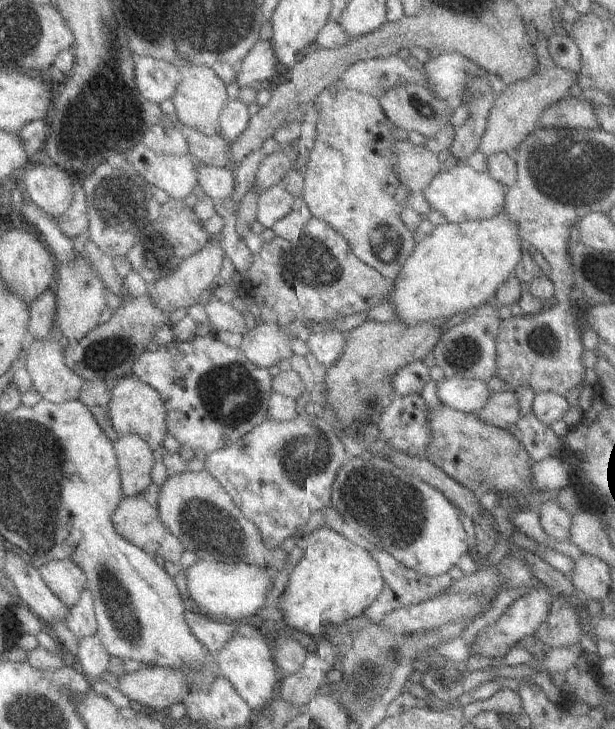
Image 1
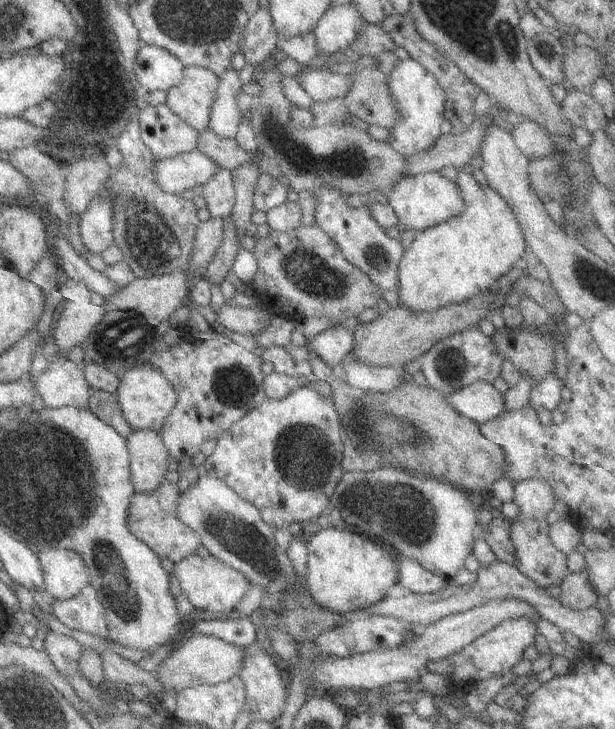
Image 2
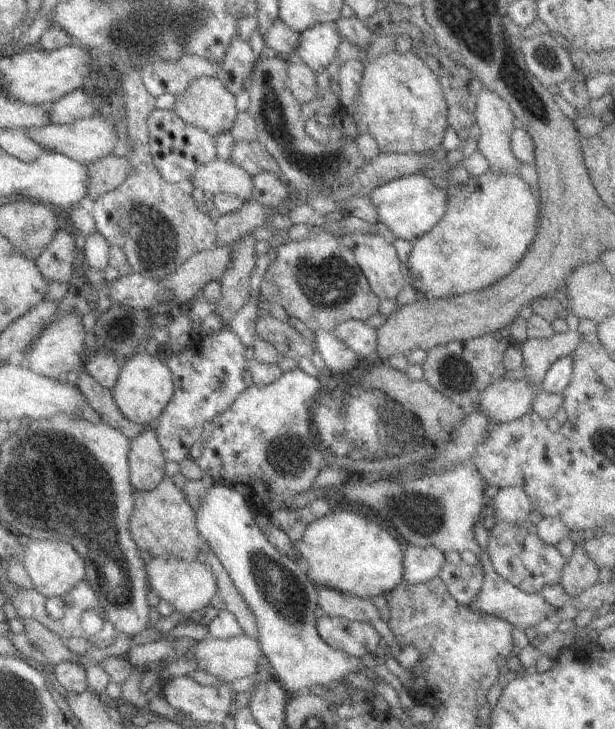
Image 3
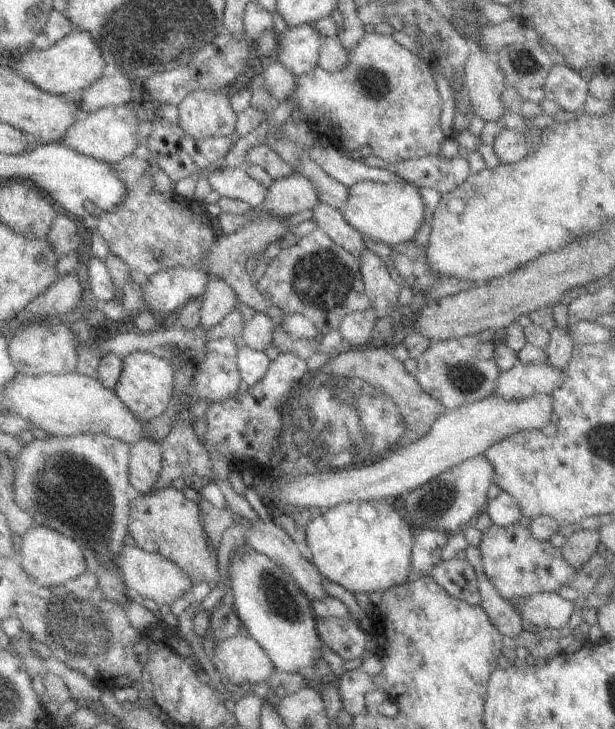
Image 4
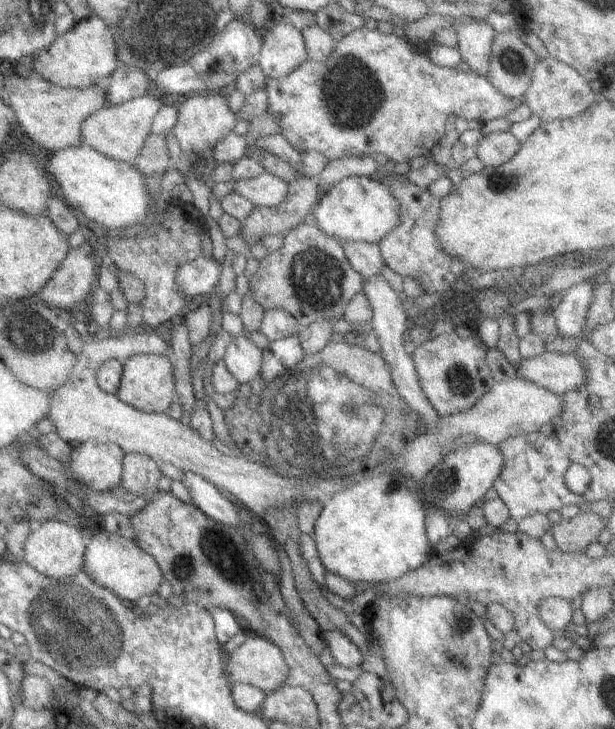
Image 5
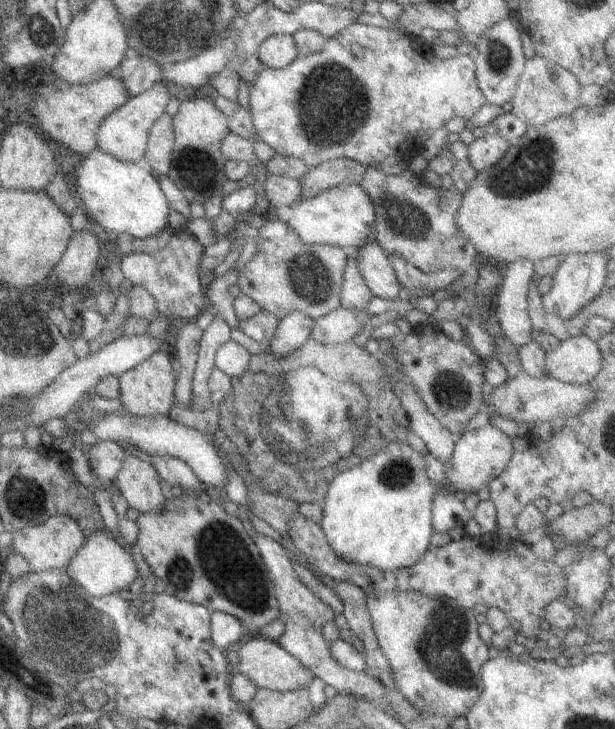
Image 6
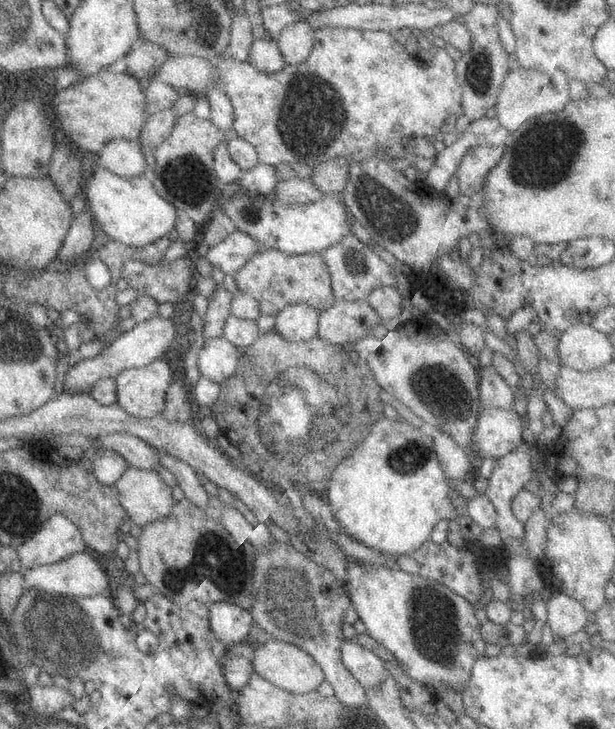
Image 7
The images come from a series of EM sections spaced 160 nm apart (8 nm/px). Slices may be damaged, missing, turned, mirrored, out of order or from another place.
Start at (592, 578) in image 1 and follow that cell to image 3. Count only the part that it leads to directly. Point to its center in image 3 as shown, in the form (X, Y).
(603, 550)

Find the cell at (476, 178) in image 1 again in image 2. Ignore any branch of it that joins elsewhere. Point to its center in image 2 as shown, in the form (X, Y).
(421, 201)

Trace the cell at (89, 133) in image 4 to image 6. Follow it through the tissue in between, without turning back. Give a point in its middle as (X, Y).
(123, 134)

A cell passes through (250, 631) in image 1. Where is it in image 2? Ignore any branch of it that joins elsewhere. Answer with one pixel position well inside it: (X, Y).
(265, 691)

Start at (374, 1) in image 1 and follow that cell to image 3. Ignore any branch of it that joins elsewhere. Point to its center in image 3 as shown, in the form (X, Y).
(317, 47)

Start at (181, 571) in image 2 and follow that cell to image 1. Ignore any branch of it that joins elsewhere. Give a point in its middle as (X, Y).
(220, 590)

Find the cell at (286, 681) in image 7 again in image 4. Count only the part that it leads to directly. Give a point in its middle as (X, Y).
(241, 660)

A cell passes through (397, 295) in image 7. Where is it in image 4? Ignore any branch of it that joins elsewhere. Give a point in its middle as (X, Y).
(326, 217)

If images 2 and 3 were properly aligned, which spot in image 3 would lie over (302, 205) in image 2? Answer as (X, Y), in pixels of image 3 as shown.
(308, 207)

